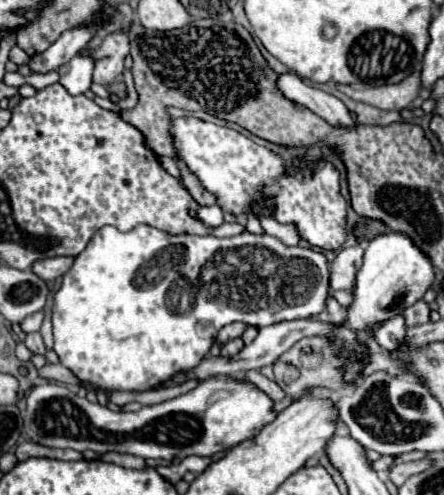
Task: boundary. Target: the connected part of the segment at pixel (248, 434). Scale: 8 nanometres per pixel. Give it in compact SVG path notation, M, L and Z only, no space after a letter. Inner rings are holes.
M209 378L183 396L161 404L143 406L139 412L111 412L109 408L73 394L63 384L35 386L27 398L25 432L37 444L51 448L73 448L105 452L127 452L141 458L173 460L191 454L213 456L239 442L253 438L277 414L271 410L273 400L255 384L233 378Z

